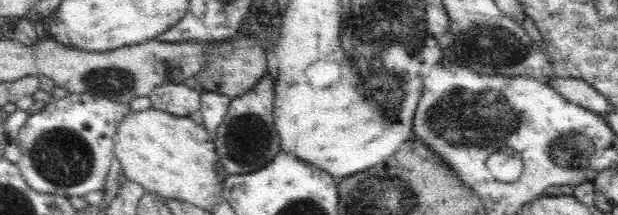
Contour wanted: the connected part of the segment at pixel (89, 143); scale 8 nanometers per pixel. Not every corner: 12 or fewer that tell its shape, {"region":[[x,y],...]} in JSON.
{"region":[[69,93],[27,117],[17,165],[39,193],[104,190],[129,103]]}

